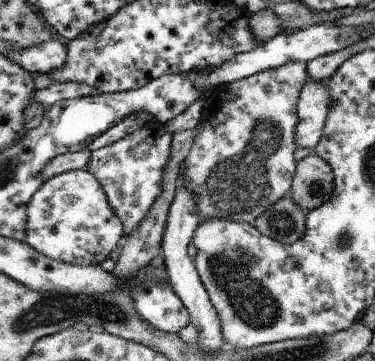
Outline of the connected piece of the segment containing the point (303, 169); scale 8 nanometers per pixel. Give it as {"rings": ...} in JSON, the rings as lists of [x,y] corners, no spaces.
{"rings":[[[317,153],[297,162],[289,195],[304,211],[320,207],[333,189],[333,169]]]}

